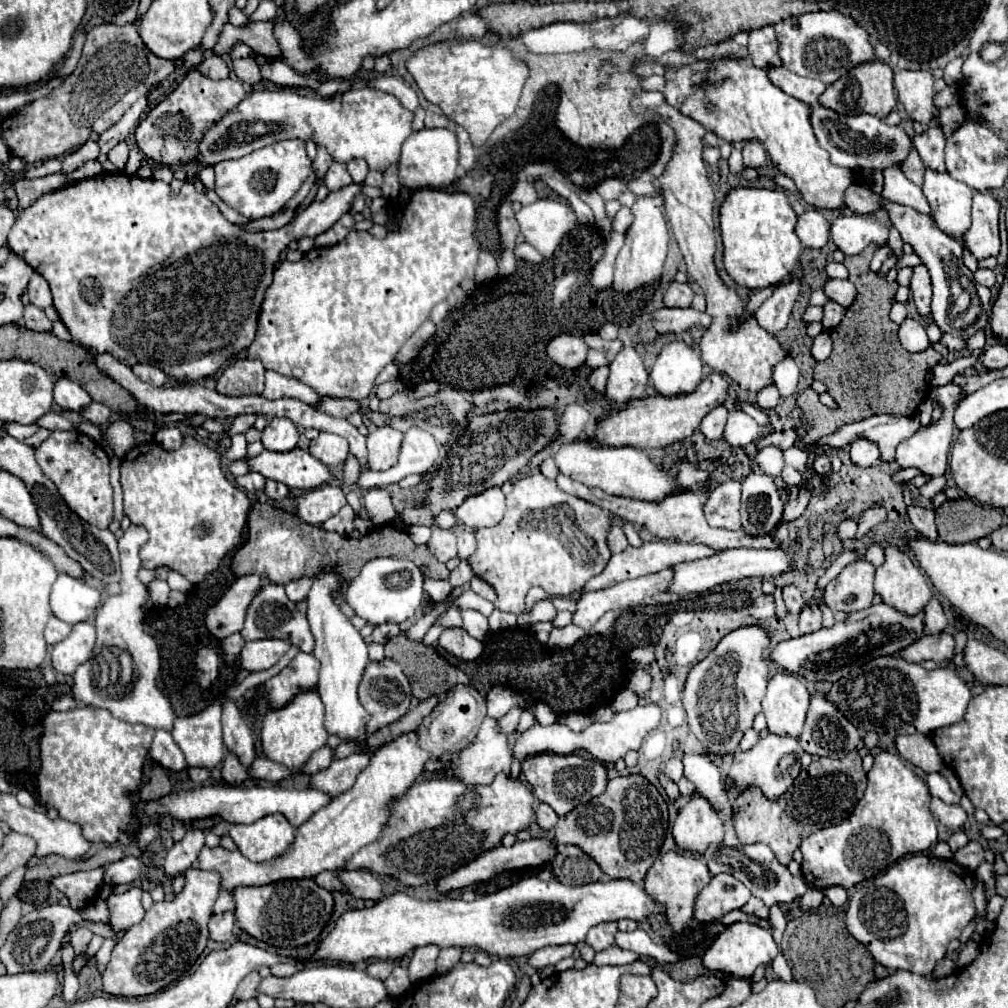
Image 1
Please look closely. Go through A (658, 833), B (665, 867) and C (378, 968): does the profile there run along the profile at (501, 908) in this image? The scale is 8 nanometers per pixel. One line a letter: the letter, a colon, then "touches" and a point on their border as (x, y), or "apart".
A: touches (624, 878)
B: touches (655, 899)
C: touches (382, 959)

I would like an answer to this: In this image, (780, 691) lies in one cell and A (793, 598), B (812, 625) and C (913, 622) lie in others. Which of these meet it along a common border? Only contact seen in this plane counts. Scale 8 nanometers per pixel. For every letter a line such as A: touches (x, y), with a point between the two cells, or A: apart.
A: apart
B: apart
C: touches (795, 674)

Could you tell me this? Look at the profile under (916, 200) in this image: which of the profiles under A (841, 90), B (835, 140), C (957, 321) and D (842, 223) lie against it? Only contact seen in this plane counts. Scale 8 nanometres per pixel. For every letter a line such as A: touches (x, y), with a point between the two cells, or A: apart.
A: apart
B: touches (891, 166)
C: touches (906, 206)
D: apart

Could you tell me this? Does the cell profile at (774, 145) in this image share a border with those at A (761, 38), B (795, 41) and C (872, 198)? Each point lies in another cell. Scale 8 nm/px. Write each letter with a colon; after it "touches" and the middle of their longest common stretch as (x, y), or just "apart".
A: touches (757, 66)
B: apart
C: touches (846, 191)

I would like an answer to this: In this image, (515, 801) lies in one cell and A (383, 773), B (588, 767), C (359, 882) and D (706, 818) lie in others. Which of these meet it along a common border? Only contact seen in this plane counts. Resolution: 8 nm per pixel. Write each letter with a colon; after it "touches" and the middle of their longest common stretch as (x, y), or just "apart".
A: touches (369, 842)
B: touches (530, 788)
C: touches (361, 870)
D: apart

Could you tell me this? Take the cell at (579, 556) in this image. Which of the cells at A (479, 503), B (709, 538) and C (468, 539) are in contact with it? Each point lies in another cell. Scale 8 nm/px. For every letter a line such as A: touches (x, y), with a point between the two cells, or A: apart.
A: touches (500, 521)
B: touches (582, 498)
C: touches (476, 544)

